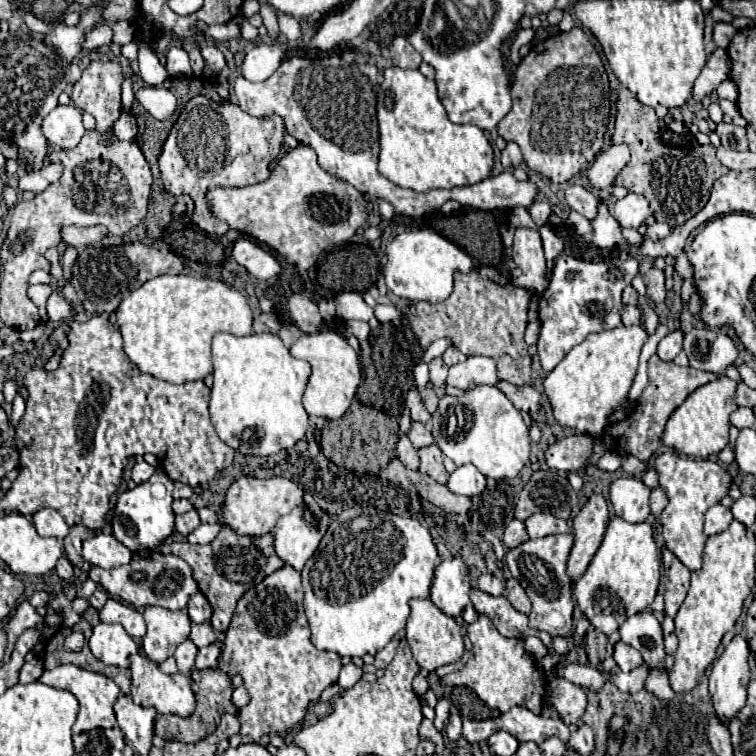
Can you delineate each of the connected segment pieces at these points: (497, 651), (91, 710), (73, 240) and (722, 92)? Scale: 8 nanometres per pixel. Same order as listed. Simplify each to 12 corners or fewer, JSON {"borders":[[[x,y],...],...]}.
{"borders":[[[488,617],[468,625],[472,657],[446,687],[490,709],[540,713],[546,685],[524,639]],[[76,665],[44,671],[40,681],[70,691],[80,711],[72,733],[110,729],[120,689]],[[104,225],[64,227],[62,241],[76,249],[108,235]],[[724,81],[718,87],[718,97],[736,101],[738,89],[734,81]]]}

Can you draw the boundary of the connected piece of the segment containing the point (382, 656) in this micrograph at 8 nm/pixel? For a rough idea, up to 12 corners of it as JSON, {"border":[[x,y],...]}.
{"border":[[392,639],[380,653],[374,665],[386,669],[394,659],[398,639]]}

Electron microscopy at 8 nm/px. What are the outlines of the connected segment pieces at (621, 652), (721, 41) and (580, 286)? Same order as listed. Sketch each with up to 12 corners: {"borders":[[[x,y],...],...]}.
{"borders":[[[618,641],[614,661],[622,671],[644,663],[640,651]],[[716,23],[712,33],[718,47],[728,47],[734,33],[730,25]],[[556,259],[540,297],[550,373],[592,333],[622,325],[638,259]]]}

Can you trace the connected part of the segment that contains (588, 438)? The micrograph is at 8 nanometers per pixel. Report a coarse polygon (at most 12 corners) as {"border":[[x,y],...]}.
{"border":[[590,433],[564,437],[548,447],[548,467],[580,471],[592,455]]}

